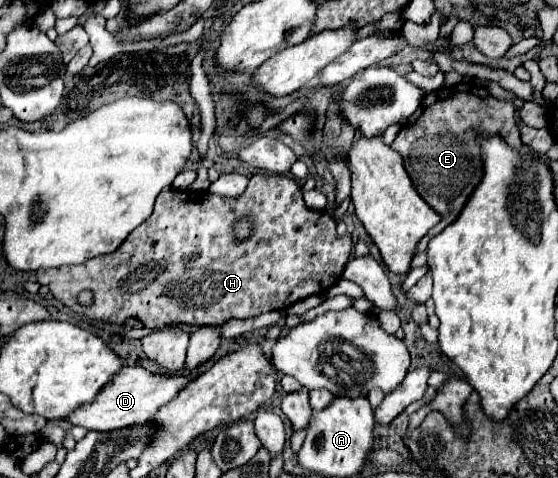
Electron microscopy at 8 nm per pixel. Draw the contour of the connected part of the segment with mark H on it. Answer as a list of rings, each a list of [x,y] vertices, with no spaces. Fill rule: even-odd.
[[[254,175],[246,191],[236,197],[222,197],[210,191],[180,191],[166,187],[160,191],[152,215],[126,237],[126,241],[114,253],[94,257],[82,265],[66,265],[58,269],[38,269],[38,283],[48,285],[52,295],[90,319],[118,323],[134,317],[144,327],[166,325],[222,325],[230,319],[258,317],[268,311],[278,311],[294,305],[310,295],[328,291],[344,273],[344,267],[352,253],[352,235],[338,237],[336,219],[328,211],[308,209],[302,199],[302,191],[294,179],[286,175]],[[250,215],[254,221],[254,233],[246,241],[234,241],[232,223]],[[90,289],[94,293],[94,305],[82,307],[76,297],[80,291]]]

